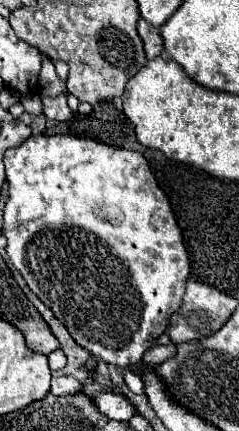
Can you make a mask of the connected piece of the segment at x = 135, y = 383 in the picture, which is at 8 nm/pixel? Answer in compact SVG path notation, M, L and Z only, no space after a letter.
M126 372L124 374L124 382L126 386L134 392L134 394L144 394L144 384L142 384L142 378L140 376L134 376L136 372Z

